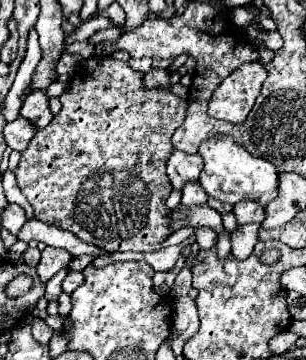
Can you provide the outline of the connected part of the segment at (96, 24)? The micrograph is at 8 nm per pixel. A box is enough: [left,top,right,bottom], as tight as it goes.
[65,16,116,46]

